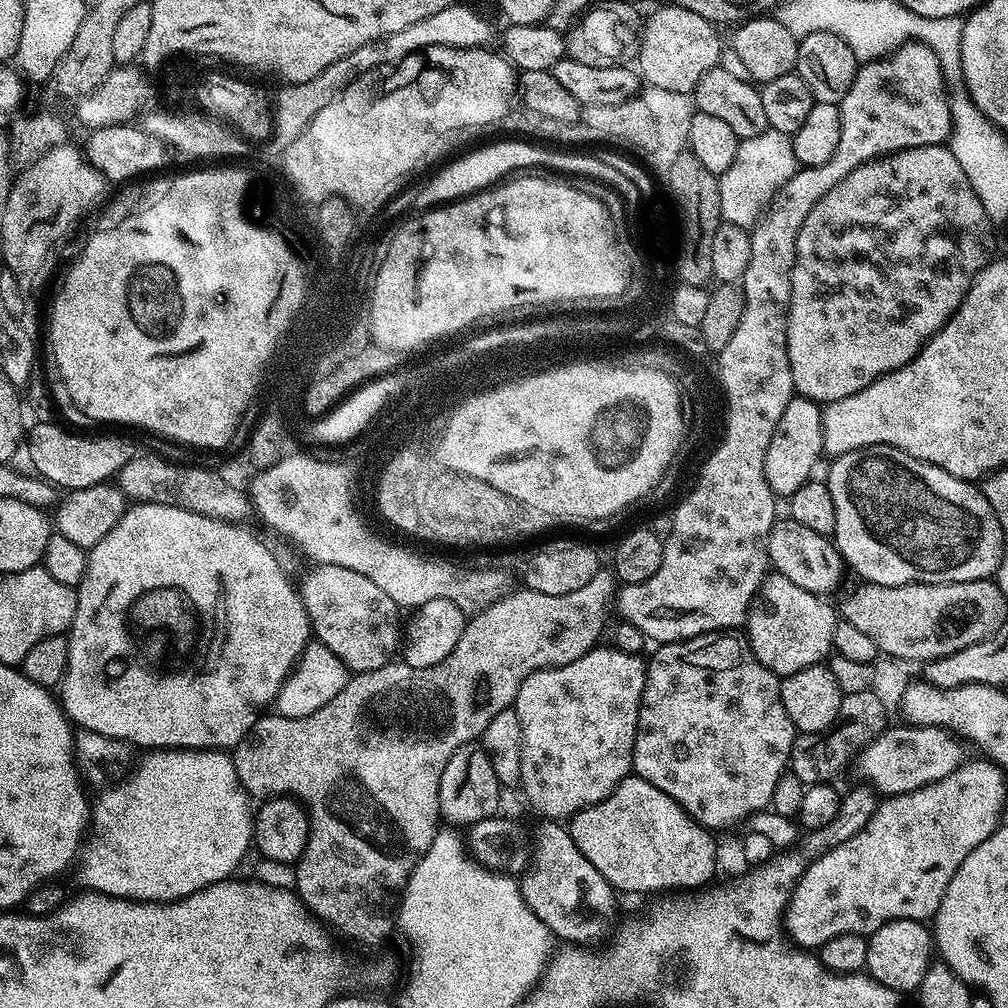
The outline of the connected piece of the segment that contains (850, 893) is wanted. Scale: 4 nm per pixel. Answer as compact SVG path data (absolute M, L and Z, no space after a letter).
M974 764L959 766L953 767L947 776L936 782L931 782L931 784L907 792L904 795L887 797L879 803L875 814L868 820L868 824L863 831L834 848L836 851L836 900L840 900L840 892L844 892L844 900L860 900L860 904L848 904L848 930L844 928L848 935L868 934L868 924L856 924L856 920L868 920L868 916L864 916L864 912L868 912L868 908L872 908L872 904L876 904L876 908L880 908L880 916L884 916L887 923L891 920L916 920L916 912L924 912L927 919L931 919L940 905L941 898L944 897L945 888L949 884L950 878L957 872L957 868L965 860L966 854L981 844L992 831L996 830L1000 820L997 815L1002 810L1004 798L1001 790L996 788L994 784L995 776L992 774L978 776L978 768Z

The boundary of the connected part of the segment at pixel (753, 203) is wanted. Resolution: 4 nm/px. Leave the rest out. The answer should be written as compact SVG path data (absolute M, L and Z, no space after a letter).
M767 127L756 137L741 139L738 154L730 170L726 170L718 178L723 219L732 224L744 224L748 219L751 221L761 209L775 200L780 187L790 182L790 178L794 178L797 170L792 137L787 136L786 133Z

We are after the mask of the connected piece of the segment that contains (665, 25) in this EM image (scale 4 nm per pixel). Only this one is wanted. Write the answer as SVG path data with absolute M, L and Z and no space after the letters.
M675 6L658 9L638 36L638 64L645 68L643 79L662 90L692 94L699 79L721 63L720 36L716 31L717 25L702 18L702 14L694 14L694 10Z

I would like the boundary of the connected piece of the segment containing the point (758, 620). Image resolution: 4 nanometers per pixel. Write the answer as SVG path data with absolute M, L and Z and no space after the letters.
M773 571L765 576L758 595L748 609L746 621L746 639L754 655L762 662L762 666L783 678L811 664L827 661L833 651L834 626L838 619L837 609L831 608L828 602L825 597L802 590L802 586L794 586L794 582L790 582L790 578L786 578L781 572Z

